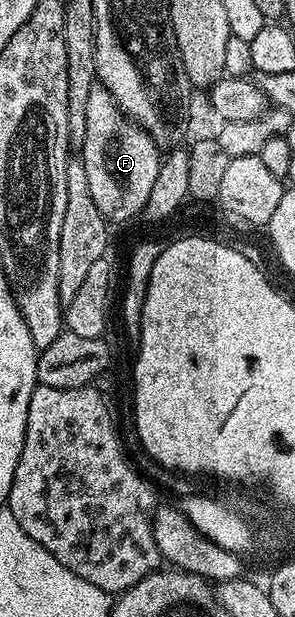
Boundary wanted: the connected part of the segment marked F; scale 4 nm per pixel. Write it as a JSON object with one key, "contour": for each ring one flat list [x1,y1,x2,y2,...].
{"contour":[[94,84,90,88,90,101,86,103,86,140,82,147,82,161,86,168,86,180,90,183,90,196,94,196,98,212,102,212,109,223,116,224,130,221,139,210,141,213,147,207,150,188,154,188,154,180,158,180,162,151,145,130,121,112,119,104,105,86]]}

